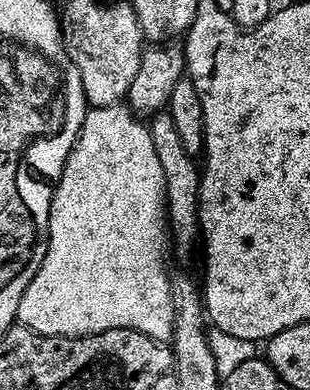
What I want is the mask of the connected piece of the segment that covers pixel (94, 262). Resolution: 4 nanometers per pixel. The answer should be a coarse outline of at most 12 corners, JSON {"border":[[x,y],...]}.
{"border":[[88,108],[18,324],[175,336],[165,175]]}

